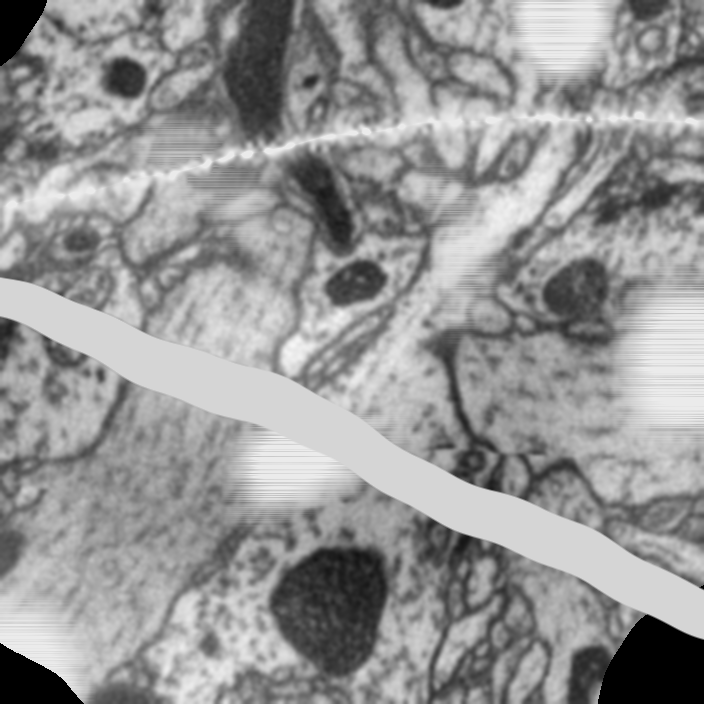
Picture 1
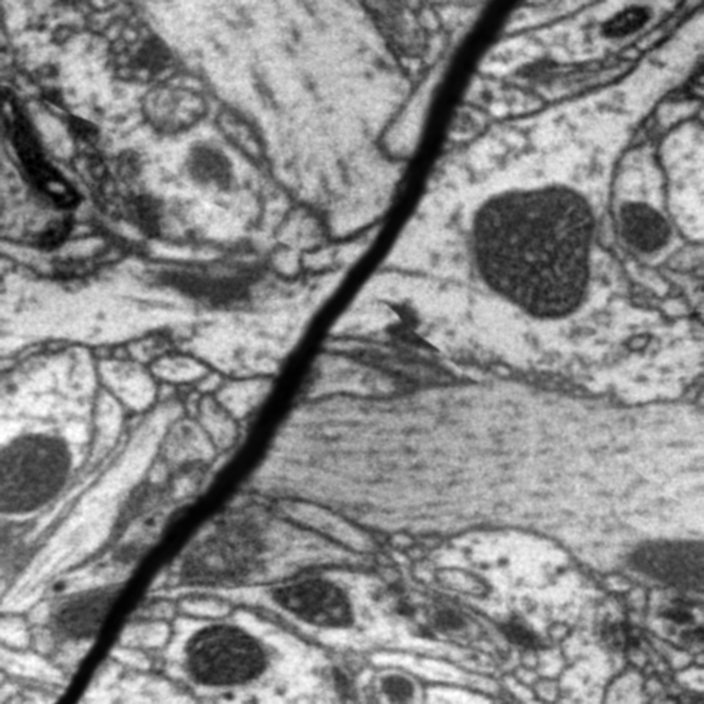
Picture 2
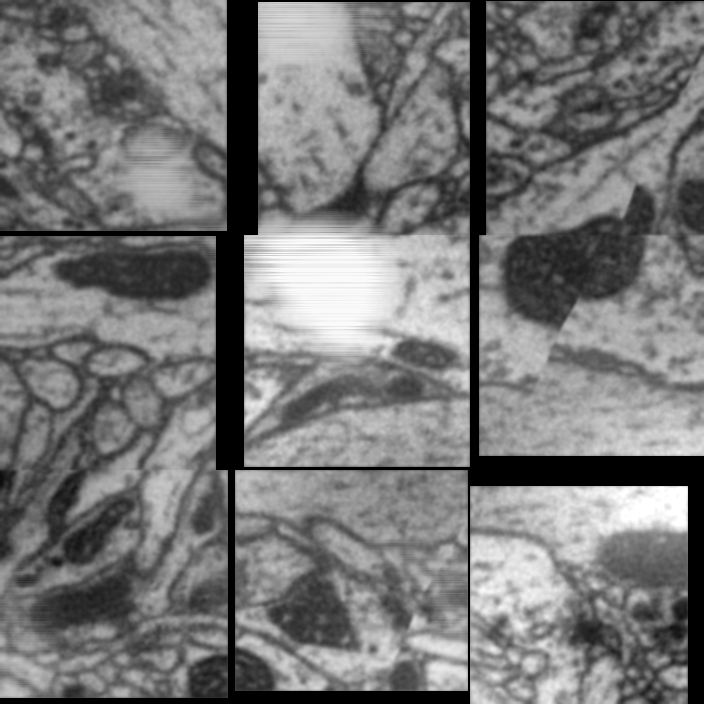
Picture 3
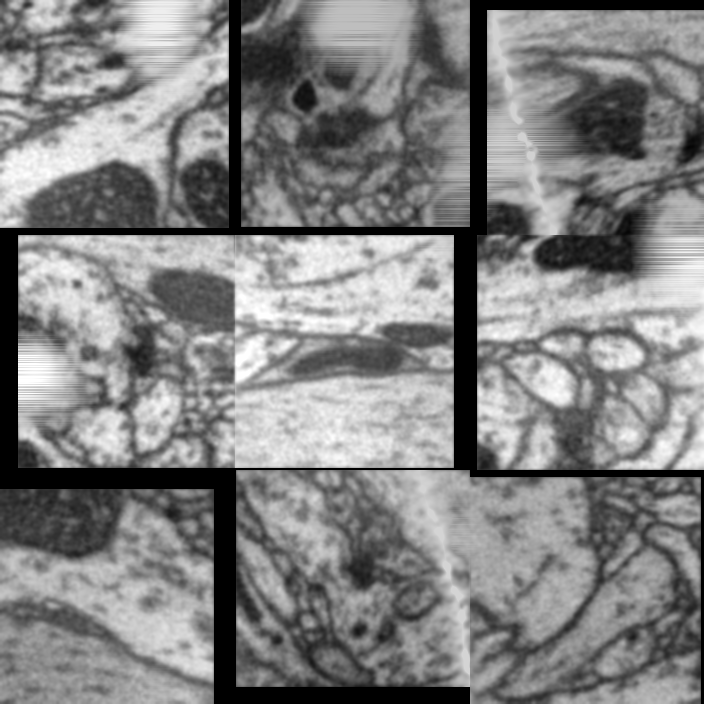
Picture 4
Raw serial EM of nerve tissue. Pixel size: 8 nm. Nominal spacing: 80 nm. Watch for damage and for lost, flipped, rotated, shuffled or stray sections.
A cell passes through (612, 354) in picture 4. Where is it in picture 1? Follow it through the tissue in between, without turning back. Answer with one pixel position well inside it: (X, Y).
(493, 140)

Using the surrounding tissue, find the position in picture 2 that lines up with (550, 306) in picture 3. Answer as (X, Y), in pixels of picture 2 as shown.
(512, 285)

